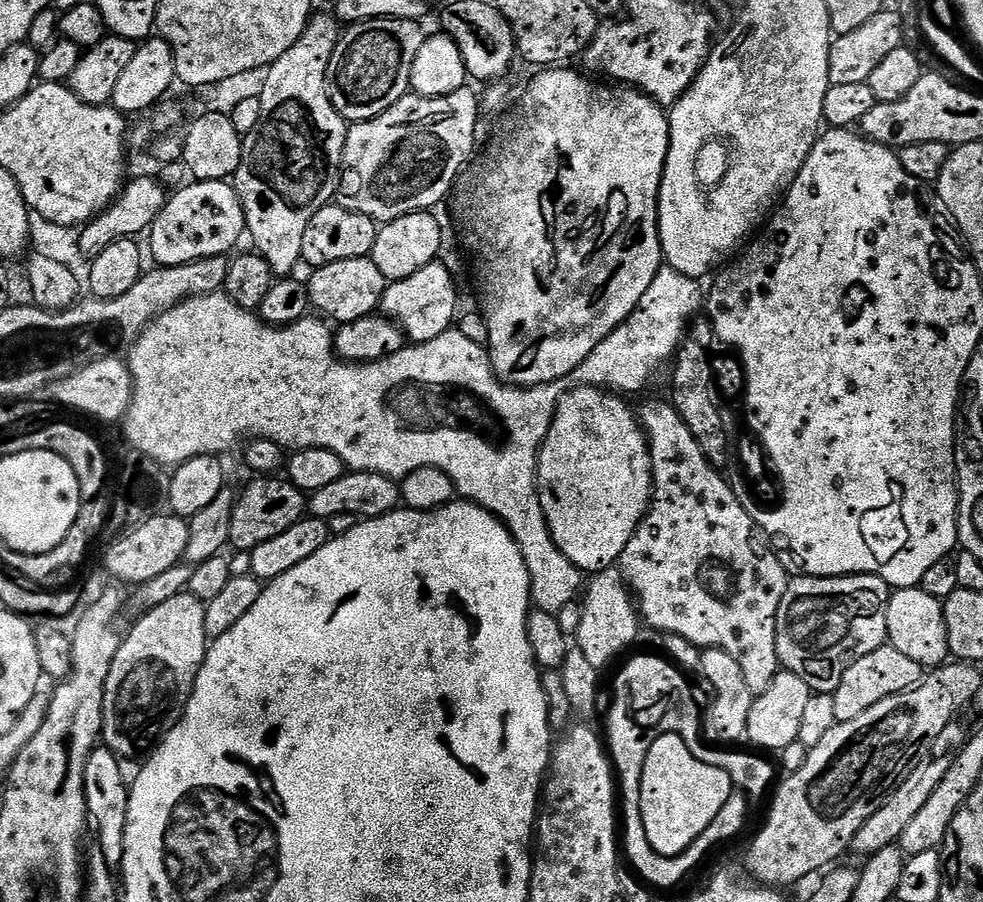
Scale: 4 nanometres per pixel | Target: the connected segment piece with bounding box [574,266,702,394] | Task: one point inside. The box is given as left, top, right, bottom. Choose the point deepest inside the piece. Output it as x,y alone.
625,361

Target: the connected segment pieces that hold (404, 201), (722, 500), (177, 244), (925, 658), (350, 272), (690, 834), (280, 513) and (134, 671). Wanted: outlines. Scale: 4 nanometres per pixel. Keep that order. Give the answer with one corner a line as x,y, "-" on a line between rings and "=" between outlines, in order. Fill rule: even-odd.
465,86
454,90
454,94
446,94
445,96
418,96
409,94
403,96
398,102
394,102
394,106
390,106
390,110
378,114
374,119
353,123
348,130
344,157
340,163
340,182
334,197
335,203
342,205
342,207
354,214
366,214
366,218
375,220
377,225
380,226
394,222
394,218
402,218
406,214
435,209
435,204
440,204
443,200
445,203
449,199
454,185
461,179
462,173
460,171
463,170
464,163
471,158
472,151
476,148
476,127
480,124
480,116
482,117
481,97
478,95
478,92
476,96
476,92
472,89
472,86
=
667,399
648,400
641,408
638,408
638,419
641,428
644,429
648,438
648,453
652,459
652,503
648,505
648,512
642,518
638,530
626,542
626,550
622,550
618,561
618,567
624,580
628,584
628,590
632,593
637,605
639,615
643,623
652,628
657,628
660,632
669,632
672,636
681,636
688,644
697,644
697,649
721,648
742,666
742,678
746,678
746,686
750,686
753,694
759,694
770,686
770,682
776,677
776,673
781,671
782,665
778,658
776,649
776,615
778,606
782,606
782,594
786,594
790,573
782,566
782,562
777,558
776,553
766,543
765,537
752,520
752,515
748,512
745,501
740,501
736,497
736,492
724,481
724,476
717,465
710,463
706,454
702,454
702,446
698,446
698,438
690,434
690,426
682,422
682,414
=
227,180
188,182
181,192
164,201
164,209
152,223
152,256
157,265
173,268
195,260
227,257
228,251
245,235
244,211
235,187
=
919,586
897,588
889,595
886,606
886,630
888,644
894,650
906,654
906,658
918,662
921,669
938,668
949,659
944,605
938,598
926,594
926,590
=
367,256
330,262
315,269
311,275
312,277
307,277
306,280
311,307
315,311
317,308
321,317
329,321
336,320
337,325
352,324
358,318
373,315
380,308
380,300
390,283
382,274
382,270
378,270
378,266
374,266
374,262
=
679,731
663,732
650,746
646,754
646,766
642,770
640,779
640,817
642,826
646,830
646,838
650,846
658,854
663,856
677,856
682,854
695,842
718,818
718,810
726,806
726,798
734,790
734,785
730,774
718,766
710,766
706,761
697,758
693,745
688,745
678,734
=
252,478
244,489
239,489
232,507
228,543
233,549
251,553
253,548
262,546
262,542
270,542
270,538
282,534
282,530
290,530
294,522
305,516
305,493
297,490
287,478
=
183,592
143,613
144,617
121,639
120,649
110,666
110,674
104,687
104,730
103,743
111,752
121,758
136,756
155,749
158,738
163,737
192,695
192,688
200,668
204,665
204,655
208,652
210,637
206,634
205,601

